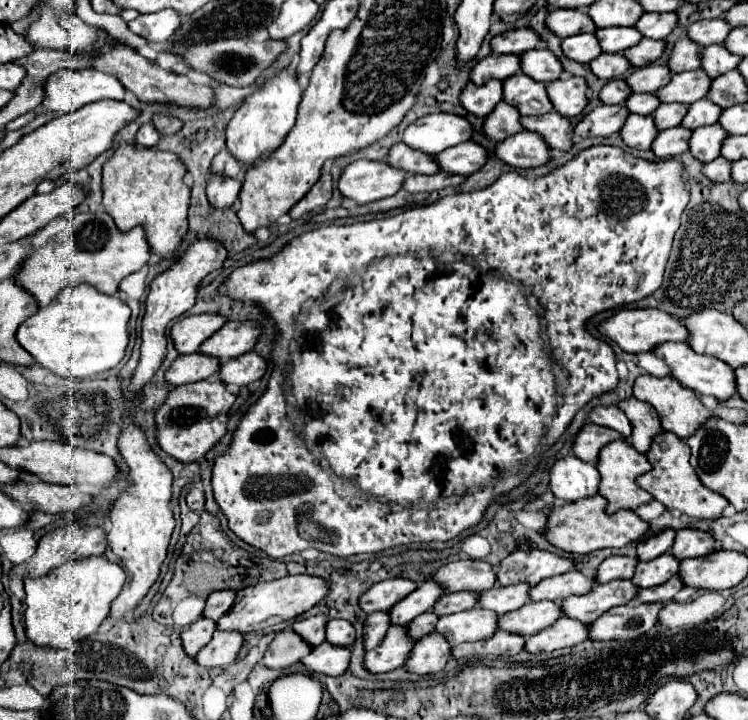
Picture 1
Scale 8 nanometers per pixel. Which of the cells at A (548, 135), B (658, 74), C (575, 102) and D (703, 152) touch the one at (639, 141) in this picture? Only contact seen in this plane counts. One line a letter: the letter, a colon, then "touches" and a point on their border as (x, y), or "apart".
A: apart
B: apart
C: apart
D: apart

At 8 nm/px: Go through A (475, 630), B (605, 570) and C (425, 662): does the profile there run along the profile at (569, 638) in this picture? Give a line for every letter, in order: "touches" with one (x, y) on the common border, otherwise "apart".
A: apart
B: apart
C: apart

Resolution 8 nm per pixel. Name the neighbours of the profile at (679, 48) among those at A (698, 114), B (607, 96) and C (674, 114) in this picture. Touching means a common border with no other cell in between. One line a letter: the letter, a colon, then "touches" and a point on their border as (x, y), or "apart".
A: apart
B: apart
C: apart

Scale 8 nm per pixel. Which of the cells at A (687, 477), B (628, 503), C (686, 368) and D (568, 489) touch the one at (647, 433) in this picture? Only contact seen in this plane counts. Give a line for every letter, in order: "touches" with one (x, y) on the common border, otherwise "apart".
A: touches (653, 440)
B: touches (635, 448)
C: apart
D: apart

